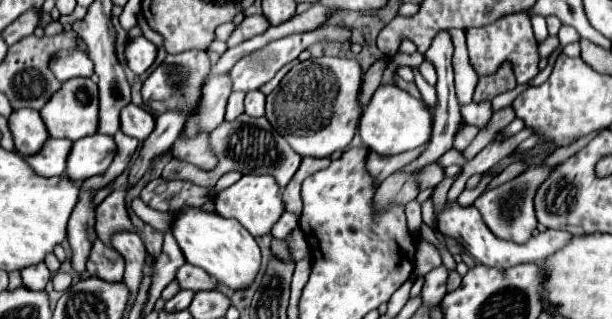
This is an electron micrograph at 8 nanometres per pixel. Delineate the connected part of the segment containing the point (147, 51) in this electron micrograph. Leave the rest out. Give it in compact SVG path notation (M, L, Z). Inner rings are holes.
M144 36L140 38L132 38L126 46L126 60L128 60L128 66L134 74L144 74L156 60L158 56L158 48L146 40Z

